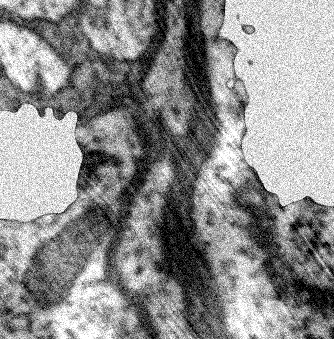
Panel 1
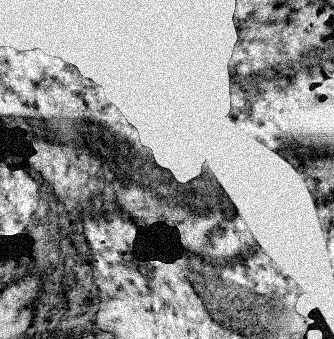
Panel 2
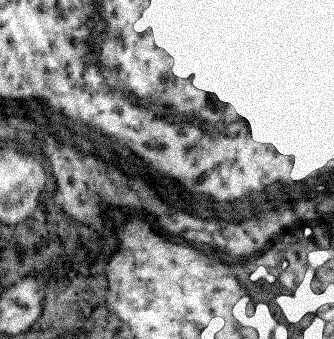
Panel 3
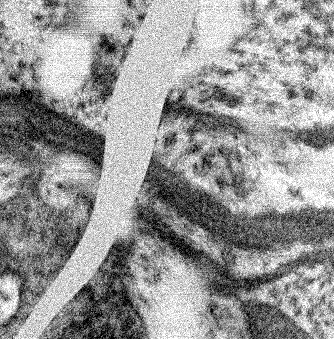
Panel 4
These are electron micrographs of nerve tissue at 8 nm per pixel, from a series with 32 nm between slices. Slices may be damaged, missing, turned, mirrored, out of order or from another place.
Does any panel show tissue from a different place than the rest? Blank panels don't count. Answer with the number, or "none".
none

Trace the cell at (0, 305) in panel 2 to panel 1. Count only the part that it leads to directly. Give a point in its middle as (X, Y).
(36, 67)

